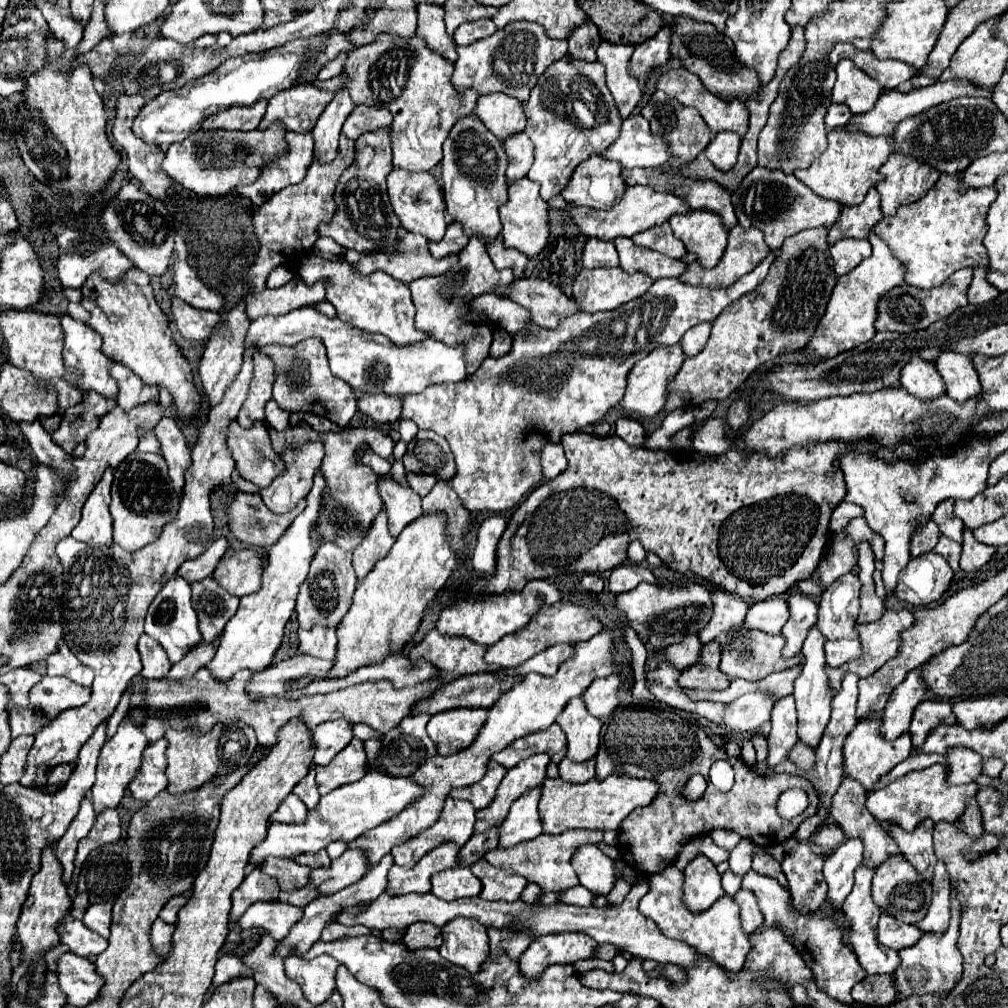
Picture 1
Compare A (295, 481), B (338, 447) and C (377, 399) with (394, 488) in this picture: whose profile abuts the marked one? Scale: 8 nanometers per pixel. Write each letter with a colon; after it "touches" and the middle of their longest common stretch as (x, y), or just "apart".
A: apart
B: touches (378, 492)
C: apart

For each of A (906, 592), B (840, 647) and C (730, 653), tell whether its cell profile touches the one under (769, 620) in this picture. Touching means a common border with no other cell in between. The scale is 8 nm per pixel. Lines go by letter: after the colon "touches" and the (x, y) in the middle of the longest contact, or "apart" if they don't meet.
A: apart
B: apart
C: touches (760, 630)

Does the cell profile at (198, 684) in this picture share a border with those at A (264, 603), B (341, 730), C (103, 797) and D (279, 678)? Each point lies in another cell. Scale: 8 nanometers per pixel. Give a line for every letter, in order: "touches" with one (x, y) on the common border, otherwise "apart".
A: touches (232, 674)
B: touches (332, 719)
C: touches (146, 718)
D: touches (267, 695)

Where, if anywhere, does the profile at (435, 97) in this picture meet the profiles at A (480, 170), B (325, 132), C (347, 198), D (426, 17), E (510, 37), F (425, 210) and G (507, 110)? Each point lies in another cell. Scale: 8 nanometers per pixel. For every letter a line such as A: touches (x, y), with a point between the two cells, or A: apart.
A: touches (449, 131)
B: touches (349, 95)
C: touches (391, 146)
D: touches (433, 49)
E: touches (457, 87)
F: touches (411, 170)
G: touches (476, 104)

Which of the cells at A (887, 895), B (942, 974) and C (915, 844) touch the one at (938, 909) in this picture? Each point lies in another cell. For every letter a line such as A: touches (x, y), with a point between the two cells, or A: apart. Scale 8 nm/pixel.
A: touches (930, 904)
B: touches (949, 919)
C: touches (934, 867)

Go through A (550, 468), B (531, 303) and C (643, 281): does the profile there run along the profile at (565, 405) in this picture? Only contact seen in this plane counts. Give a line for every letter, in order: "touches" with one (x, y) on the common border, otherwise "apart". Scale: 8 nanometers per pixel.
A: touches (540, 457)
B: touches (556, 326)
C: touches (622, 304)

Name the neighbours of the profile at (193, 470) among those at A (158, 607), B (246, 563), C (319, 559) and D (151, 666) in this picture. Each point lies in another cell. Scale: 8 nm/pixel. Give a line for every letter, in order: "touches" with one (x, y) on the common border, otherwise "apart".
A: touches (153, 599)
B: apart
C: apart
D: touches (139, 653)

